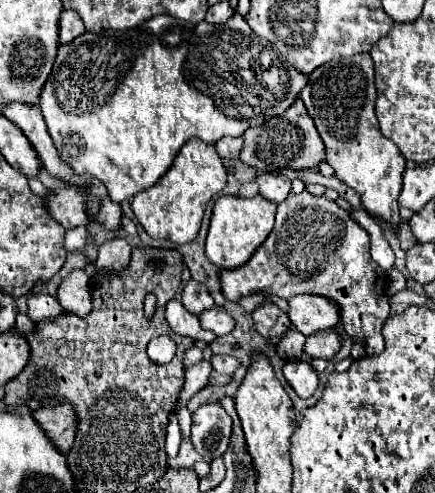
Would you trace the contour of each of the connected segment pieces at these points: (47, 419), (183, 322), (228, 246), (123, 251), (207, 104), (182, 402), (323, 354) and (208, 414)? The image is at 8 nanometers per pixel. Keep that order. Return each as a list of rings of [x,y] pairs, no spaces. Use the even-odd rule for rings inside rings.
[[[62,404],[56,408],[38,408],[32,414],[56,448],[66,454],[74,444],[74,432],[78,430],[78,416],[74,414],[74,408]]]
[[[170,300],[166,306],[166,320],[170,330],[174,330],[176,334],[194,338],[194,340],[204,340],[206,344],[212,344],[216,340],[216,336],[208,330],[202,330],[198,316],[190,314],[178,300]]]
[[[260,194],[254,198],[240,196],[220,196],[214,202],[210,230],[206,238],[206,256],[218,268],[238,268],[250,260],[256,248],[264,242],[264,238],[272,232],[276,216],[276,204],[268,202]]]
[[[112,238],[102,244],[96,258],[98,270],[124,270],[130,262],[132,246],[122,238]]]
[[[238,12],[218,26],[208,22],[190,24],[172,16],[154,16],[126,32],[86,32],[62,44],[54,70],[44,86],[40,110],[62,162],[78,176],[96,176],[106,186],[108,198],[122,202],[152,188],[190,138],[214,144],[224,136],[242,136],[246,128],[282,114],[298,98],[306,82],[306,74],[290,66],[268,40],[256,36]]]
[[[204,360],[198,362],[198,364],[194,364],[194,366],[190,366],[190,368],[186,368],[186,382],[184,382],[184,386],[182,386],[180,394],[178,394],[178,402],[176,402],[176,408],[174,408],[176,412],[182,410],[182,408],[186,408],[188,400],[190,400],[198,390],[202,390],[202,388],[206,386],[210,372],[212,372],[212,368],[210,368],[210,364],[204,362]]]
[[[322,330],[318,334],[312,334],[306,338],[306,344],[304,344],[304,352],[310,354],[312,358],[334,358],[338,352],[340,352],[340,334],[336,330]]]
[[[204,404],[192,412],[192,442],[206,462],[226,452],[230,436],[232,418],[220,404]]]

